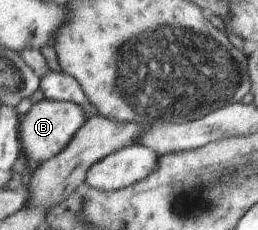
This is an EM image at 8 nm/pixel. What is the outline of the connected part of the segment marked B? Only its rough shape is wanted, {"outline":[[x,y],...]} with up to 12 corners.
{"outline":[[42,99],[21,117],[28,160],[67,150],[87,124],[81,104]]}

